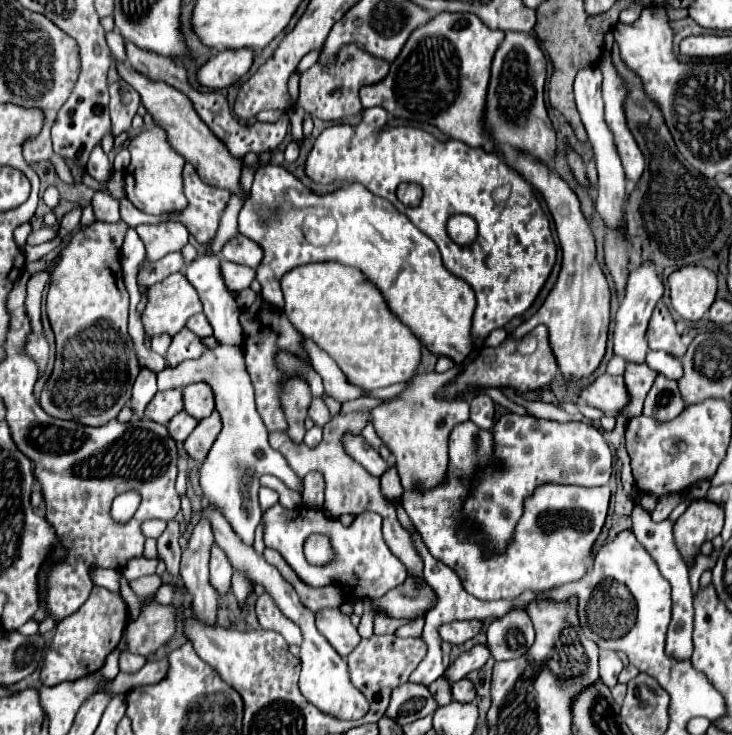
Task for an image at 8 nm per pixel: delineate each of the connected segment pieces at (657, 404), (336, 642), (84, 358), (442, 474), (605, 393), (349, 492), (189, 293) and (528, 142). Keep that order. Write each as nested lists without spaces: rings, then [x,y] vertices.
[[[658,376],[652,390],[644,402],[644,416],[650,416],[658,422],[670,422],[684,410],[684,402],[678,390],[678,382],[668,380],[666,376]]]
[[[318,610],[316,628],[342,658],[346,658],[360,642],[358,630],[352,626],[350,616],[342,610]]]
[[[92,222],[90,226],[78,230],[70,244],[60,250],[60,262],[52,270],[50,290],[46,298],[46,314],[56,338],[56,362],[52,376],[42,388],[40,406],[50,416],[60,420],[76,420],[84,426],[104,426],[130,402],[134,380],[140,372],[138,358],[128,336],[129,293],[125,289],[122,273],[114,276],[114,270],[121,270],[118,260],[122,240],[126,236],[126,224],[114,222]]]
[[[452,370],[444,374],[426,372],[414,374],[410,378],[406,390],[398,394],[394,400],[382,402],[372,410],[372,424],[380,440],[390,448],[398,476],[406,492],[426,492],[446,482],[446,466],[448,466],[448,434],[458,422],[466,422],[470,418],[470,405],[466,400],[440,402],[434,394],[454,378]]]
[[[610,374],[598,376],[588,388],[582,390],[580,396],[590,406],[600,408],[606,414],[618,414],[630,402],[630,394],[626,390],[624,378],[622,376],[610,376]]]
[[[350,412],[350,414],[338,414],[334,416],[326,426],[324,426],[324,438],[316,448],[308,448],[306,444],[294,444],[286,432],[272,432],[270,434],[270,446],[274,450],[278,450],[290,464],[290,468],[304,478],[308,472],[322,472],[324,482],[326,482],[326,502],[324,502],[324,510],[328,516],[338,518],[342,514],[362,514],[366,510],[378,512],[384,518],[384,534],[386,534],[386,544],[390,546],[390,550],[400,558],[400,562],[406,566],[406,574],[408,578],[416,578],[418,582],[424,582],[424,574],[422,574],[422,558],[420,554],[416,554],[416,546],[410,540],[410,534],[402,528],[402,524],[398,522],[396,510],[392,504],[386,502],[386,498],[380,492],[380,478],[368,474],[358,462],[354,462],[344,446],[342,446],[342,438],[346,434],[362,434],[364,426],[370,422],[370,412]]]
[[[182,272],[170,274],[166,280],[150,286],[146,292],[148,292],[148,302],[142,312],[142,324],[148,336],[158,336],[158,334],[174,336],[184,328],[190,316],[202,312],[202,302],[198,298],[198,292],[194,290],[194,286],[188,282],[188,278]]]
[[[506,32],[506,38],[496,50],[492,62],[492,78],[486,104],[486,128],[500,144],[510,144],[518,150],[526,150],[528,156],[542,162],[554,156],[556,134],[544,106],[544,80],[546,58],[538,46],[538,40],[528,32]]]

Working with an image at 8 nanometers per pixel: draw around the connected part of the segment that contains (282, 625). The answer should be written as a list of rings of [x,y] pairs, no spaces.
[[[264,592],[262,596],[258,596],[258,600],[256,600],[256,616],[258,616],[258,622],[260,622],[262,628],[274,630],[274,632],[282,634],[288,644],[300,644],[302,642],[302,638],[296,638],[296,626],[294,626],[294,622],[288,620],[276,608],[276,604],[270,598],[270,594]]]

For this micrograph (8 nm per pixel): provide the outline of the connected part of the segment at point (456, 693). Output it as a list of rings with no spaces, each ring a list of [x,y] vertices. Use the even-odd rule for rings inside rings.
[[[462,678],[458,682],[452,684],[452,700],[458,700],[458,702],[472,702],[476,698],[476,692],[474,692],[474,686],[468,678]]]

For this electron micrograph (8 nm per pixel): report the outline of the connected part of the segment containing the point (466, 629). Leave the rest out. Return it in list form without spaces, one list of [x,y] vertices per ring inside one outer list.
[[[456,620],[450,624],[440,626],[442,640],[450,644],[464,644],[466,640],[474,638],[482,630],[482,620]]]

